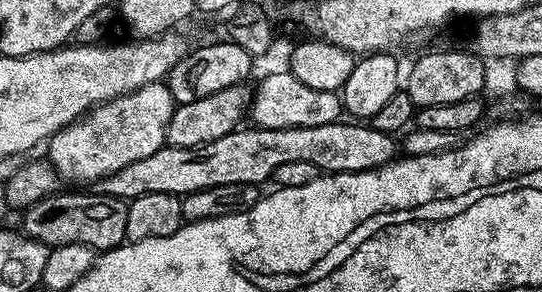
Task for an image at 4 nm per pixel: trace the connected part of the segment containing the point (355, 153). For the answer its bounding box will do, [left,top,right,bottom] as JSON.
[95,122,399,201]

